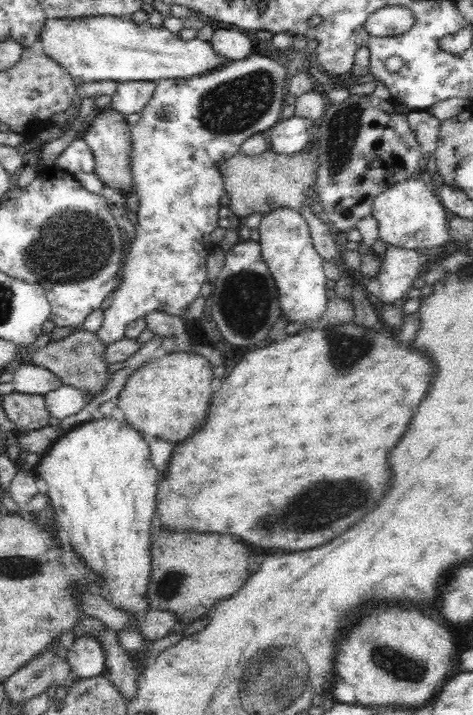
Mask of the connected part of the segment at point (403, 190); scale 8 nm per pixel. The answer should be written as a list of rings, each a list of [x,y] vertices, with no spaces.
[[[420,173],[410,178],[410,180],[402,180],[398,184],[390,186],[387,190],[382,191],[379,196],[376,196],[371,216],[374,216],[376,223],[378,223],[378,237],[380,240],[386,246],[408,248],[409,250],[416,250],[416,248],[432,250],[434,247],[443,246],[452,240],[448,233],[448,214],[446,214],[446,208],[441,204],[440,198],[435,193],[436,191],[429,187],[427,178]]]

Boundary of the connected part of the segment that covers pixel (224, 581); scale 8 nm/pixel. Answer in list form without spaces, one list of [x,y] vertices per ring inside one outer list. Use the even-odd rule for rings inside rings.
[[[154,523],[151,527],[152,562],[148,582],[150,608],[174,612],[180,622],[207,615],[220,600],[236,594],[250,576],[250,550],[234,536],[216,533],[176,532]]]

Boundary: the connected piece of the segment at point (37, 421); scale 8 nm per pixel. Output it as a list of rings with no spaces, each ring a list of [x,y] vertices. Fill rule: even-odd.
[[[12,392],[2,396],[2,406],[15,432],[45,427],[51,418],[44,395]]]

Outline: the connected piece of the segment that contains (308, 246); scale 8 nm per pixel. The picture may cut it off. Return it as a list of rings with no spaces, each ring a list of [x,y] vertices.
[[[274,208],[272,212],[268,212],[263,216],[259,224],[261,255],[264,262],[268,265],[270,273],[276,281],[276,288],[278,289],[278,301],[280,306],[281,315],[287,317],[289,323],[303,323],[302,328],[310,329],[316,328],[320,322],[324,310],[328,303],[326,297],[326,290],[328,290],[328,279],[324,275],[322,269],[322,257],[316,252],[315,245],[313,244],[308,223],[306,220],[292,208]]]

